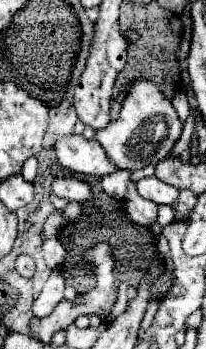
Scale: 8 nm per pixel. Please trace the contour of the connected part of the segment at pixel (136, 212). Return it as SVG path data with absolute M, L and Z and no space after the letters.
M129 182L125 202L127 202L127 212L135 224L141 224L141 226L153 224L153 220L157 216L157 206L153 206L153 202L147 202L145 198L141 198L137 194L135 182Z

